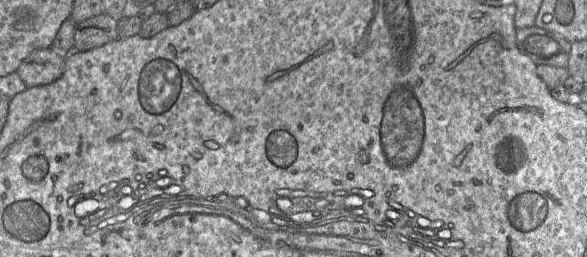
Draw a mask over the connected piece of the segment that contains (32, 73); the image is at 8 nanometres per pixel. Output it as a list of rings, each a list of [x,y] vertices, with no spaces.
[[[51,47],[36,49],[21,62],[16,71],[27,88],[47,85],[62,76],[66,57]]]

